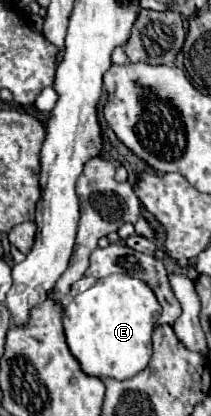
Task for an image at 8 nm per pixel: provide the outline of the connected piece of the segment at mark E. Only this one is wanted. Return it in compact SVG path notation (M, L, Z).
M110 274L106 278L100 278L104 282L96 282L86 292L80 292L66 308L64 308L64 334L66 344L72 352L72 356L78 360L80 368L88 376L96 378L116 378L126 380L144 370L152 358L152 330L156 320L160 318L160 304L154 298L152 290L138 278L130 278L126 274Z

